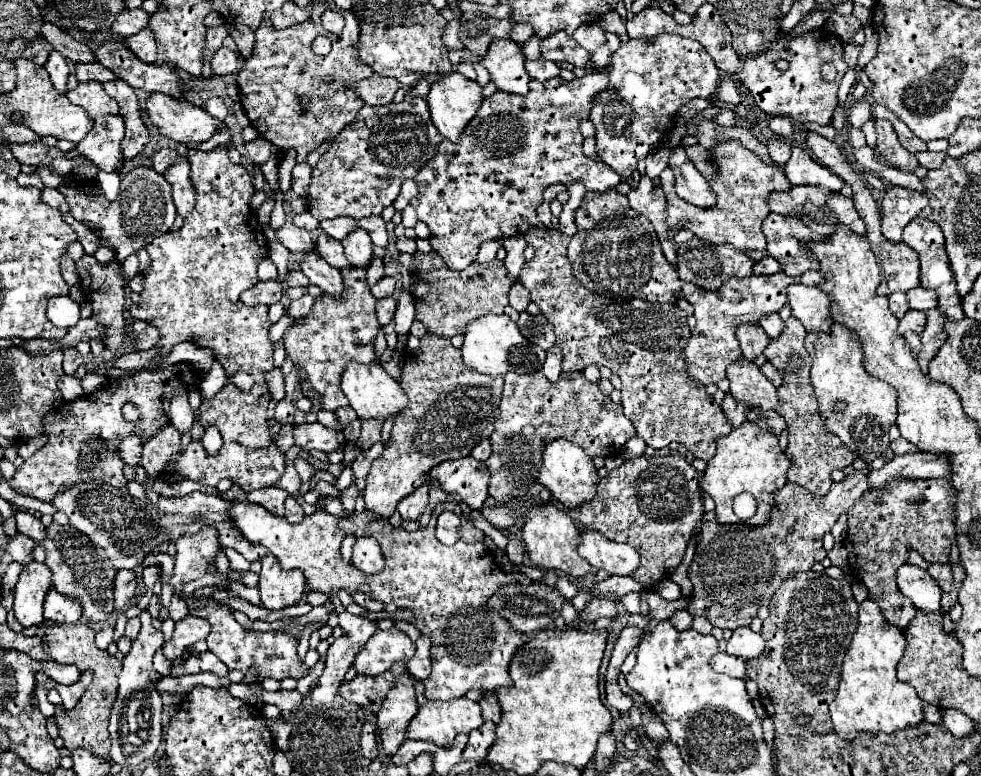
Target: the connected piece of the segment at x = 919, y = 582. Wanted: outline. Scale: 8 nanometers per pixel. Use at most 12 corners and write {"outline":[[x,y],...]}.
{"outline":[[903,564],[899,590],[925,612],[939,610],[941,588],[927,570]]}

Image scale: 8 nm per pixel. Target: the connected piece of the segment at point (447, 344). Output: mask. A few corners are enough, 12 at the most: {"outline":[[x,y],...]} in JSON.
{"outline":[[425,334],[403,352],[407,408],[365,478],[389,518],[499,418],[503,376]]}

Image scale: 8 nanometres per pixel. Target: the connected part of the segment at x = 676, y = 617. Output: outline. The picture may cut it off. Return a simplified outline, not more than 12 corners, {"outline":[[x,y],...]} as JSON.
{"outline":[[687,610],[669,616],[677,630],[691,628],[693,616]]}

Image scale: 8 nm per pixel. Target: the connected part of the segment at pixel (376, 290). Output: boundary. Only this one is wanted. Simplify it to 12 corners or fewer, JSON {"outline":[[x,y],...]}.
{"outline":[[381,278],[371,286],[375,298],[395,292],[395,278]]}

